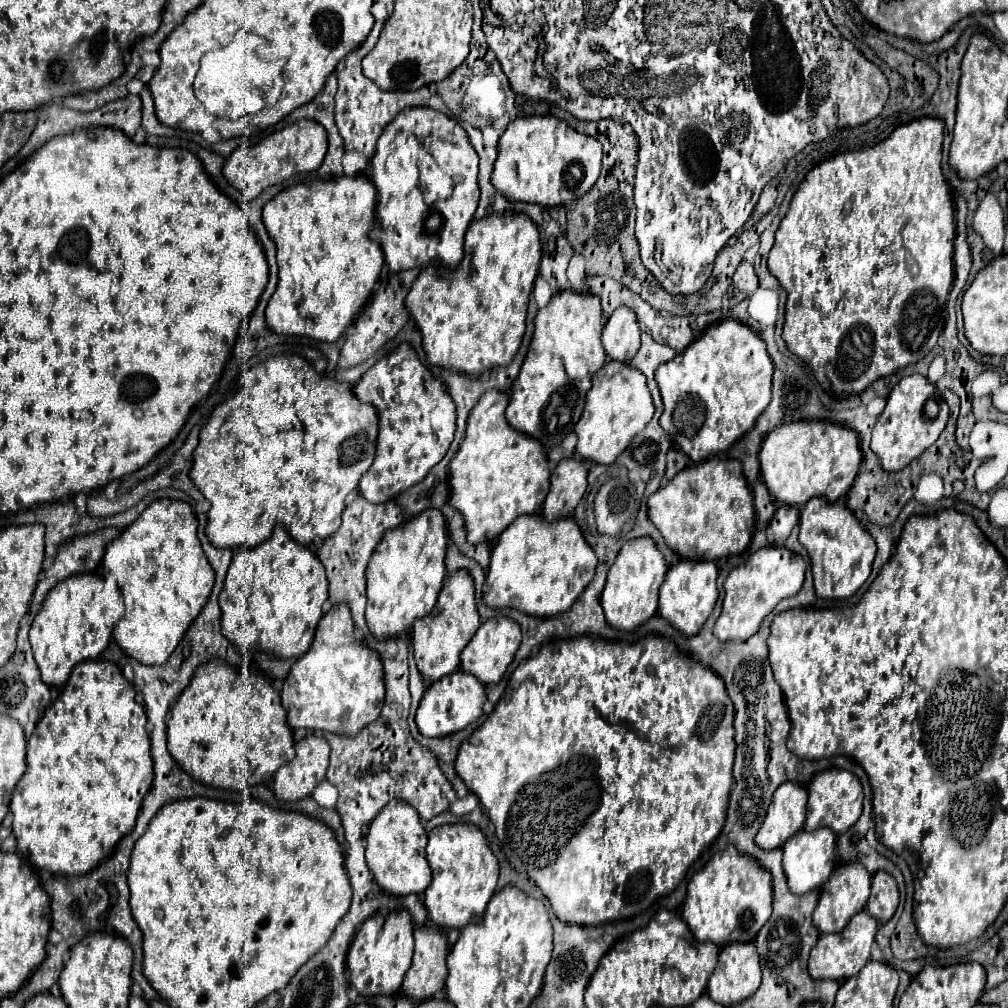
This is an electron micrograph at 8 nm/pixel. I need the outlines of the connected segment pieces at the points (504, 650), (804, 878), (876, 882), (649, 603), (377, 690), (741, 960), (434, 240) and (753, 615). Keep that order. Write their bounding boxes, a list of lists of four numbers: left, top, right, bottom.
[[460,616,522,686],[784,828,836,894],[868,872,898,924],[602,538,666,630],[282,604,384,736],[708,942,760,1006],[370,108,480,272],[714,546,806,640]]

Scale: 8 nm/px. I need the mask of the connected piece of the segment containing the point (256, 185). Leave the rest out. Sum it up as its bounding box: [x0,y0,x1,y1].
[222,120,328,200]

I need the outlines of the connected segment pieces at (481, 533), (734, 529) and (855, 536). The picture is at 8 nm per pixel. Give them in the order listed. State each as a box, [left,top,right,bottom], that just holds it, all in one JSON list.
[[450,392,550,544],[648,458,756,560],[800,498,876,598]]

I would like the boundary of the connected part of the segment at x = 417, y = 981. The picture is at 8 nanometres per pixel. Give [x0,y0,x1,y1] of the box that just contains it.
[402,926,448,1002]

